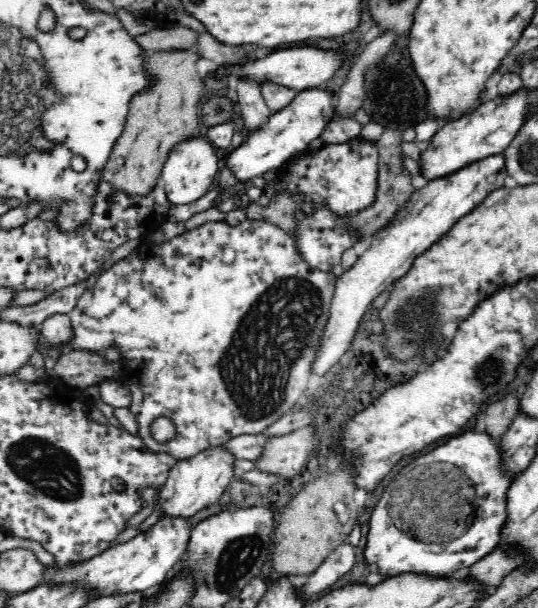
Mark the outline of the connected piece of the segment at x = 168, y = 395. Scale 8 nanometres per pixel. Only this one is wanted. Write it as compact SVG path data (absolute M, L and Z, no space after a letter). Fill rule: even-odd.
M245 219L236 226L229 225L225 220L206 222L193 229L187 229L169 240L160 243L152 242L139 249L136 248L129 256L125 256L111 268L103 271L93 287L83 292L83 296L79 298L75 308L69 313L71 323L73 323L73 340L63 348L58 348L58 346L50 348L50 346L44 346L42 339L39 338L37 351L42 354L50 353L55 358L63 352L79 349L102 354L105 347L115 343L119 347L120 355L125 357L120 381L127 385L132 394L129 409L134 414L137 423L136 437L140 438L151 451L170 454L177 460L192 458L198 452L212 446L223 445L235 436L262 433L273 422L290 412L295 402L300 401L300 396L307 386L307 379L311 375L316 346L327 316L329 316L336 278L337 275L333 272L322 272L301 260L287 231L274 223L251 219ZM157 417L171 417L175 423L176 435L169 442L155 442L149 434L150 422Z

